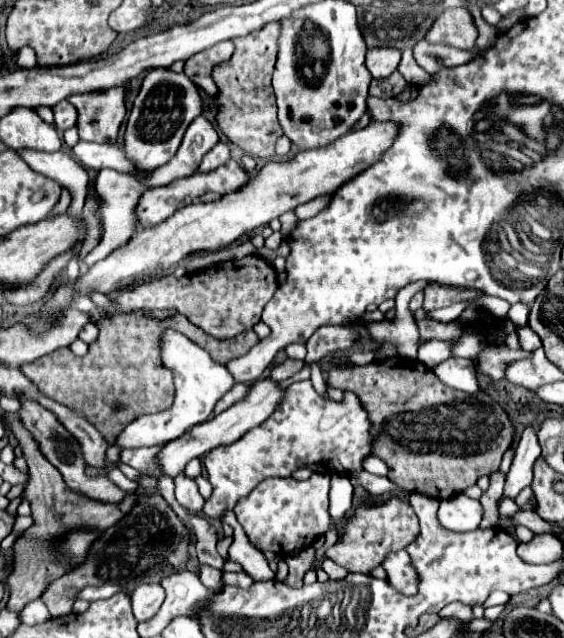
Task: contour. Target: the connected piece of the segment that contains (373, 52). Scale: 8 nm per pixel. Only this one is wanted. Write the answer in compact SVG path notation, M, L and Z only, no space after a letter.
M374 47L366 53L366 67L376 79L388 77L392 71L398 69L398 63L400 63L400 51L392 47Z

